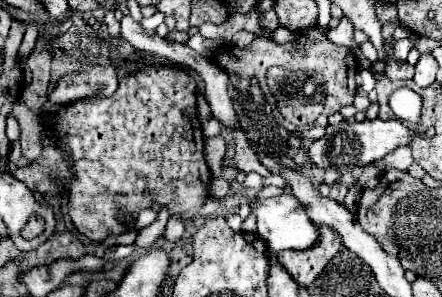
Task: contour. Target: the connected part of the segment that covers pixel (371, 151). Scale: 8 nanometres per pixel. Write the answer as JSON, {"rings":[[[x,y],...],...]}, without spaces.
{"rings":[[[342,120],[336,126],[328,126],[326,134],[320,140],[312,142],[312,146],[308,148],[308,158],[320,168],[336,168],[340,172],[350,172],[356,166],[368,166],[370,162],[384,158],[400,146],[408,146],[412,142],[412,136],[416,136],[416,130],[404,126],[400,120]]]}

